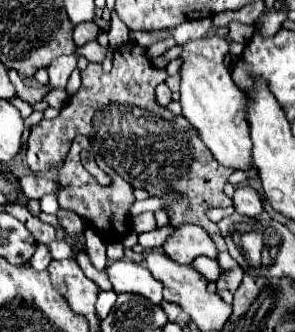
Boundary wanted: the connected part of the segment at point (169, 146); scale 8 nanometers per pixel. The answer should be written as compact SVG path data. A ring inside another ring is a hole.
M124 44L116 48L110 74L104 74L100 64L90 64L86 70L82 70L80 90L68 100L60 114L52 120L42 120L30 130L26 162L32 172L54 170L64 162L74 136L92 134L92 146L100 148L102 160L126 182L130 182L130 186L146 190L152 198L178 194L178 198L168 202L166 208L170 224L192 222L202 226L212 236L218 248L216 262L230 270L228 276L218 280L218 290L236 292L244 270L230 258L218 226L206 218L206 210L210 206L232 206L232 198L224 194L224 184L234 170L220 166L214 162L214 158L210 158L210 152L198 138L198 132L194 126L190 126L190 122L186 122L184 116L174 116L166 106L156 102L154 90L166 78L166 70L154 68L154 64L144 56L142 46Z

